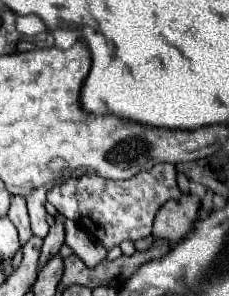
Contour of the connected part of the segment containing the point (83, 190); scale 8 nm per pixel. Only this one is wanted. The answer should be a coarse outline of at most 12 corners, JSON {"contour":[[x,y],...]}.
{"contour":[[173,163],[125,181],[85,173],[47,201],[107,251],[151,235],[181,195]]}

